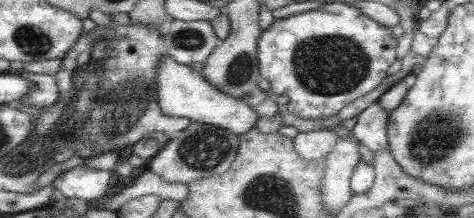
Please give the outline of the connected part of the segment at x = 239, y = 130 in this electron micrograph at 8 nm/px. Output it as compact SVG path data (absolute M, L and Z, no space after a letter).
M163 53L155 69L155 96L162 115L168 117L186 117L191 122L208 124L224 128L230 133L241 136L255 127L257 113L241 99L220 91L202 75L190 66L175 62L168 54Z

